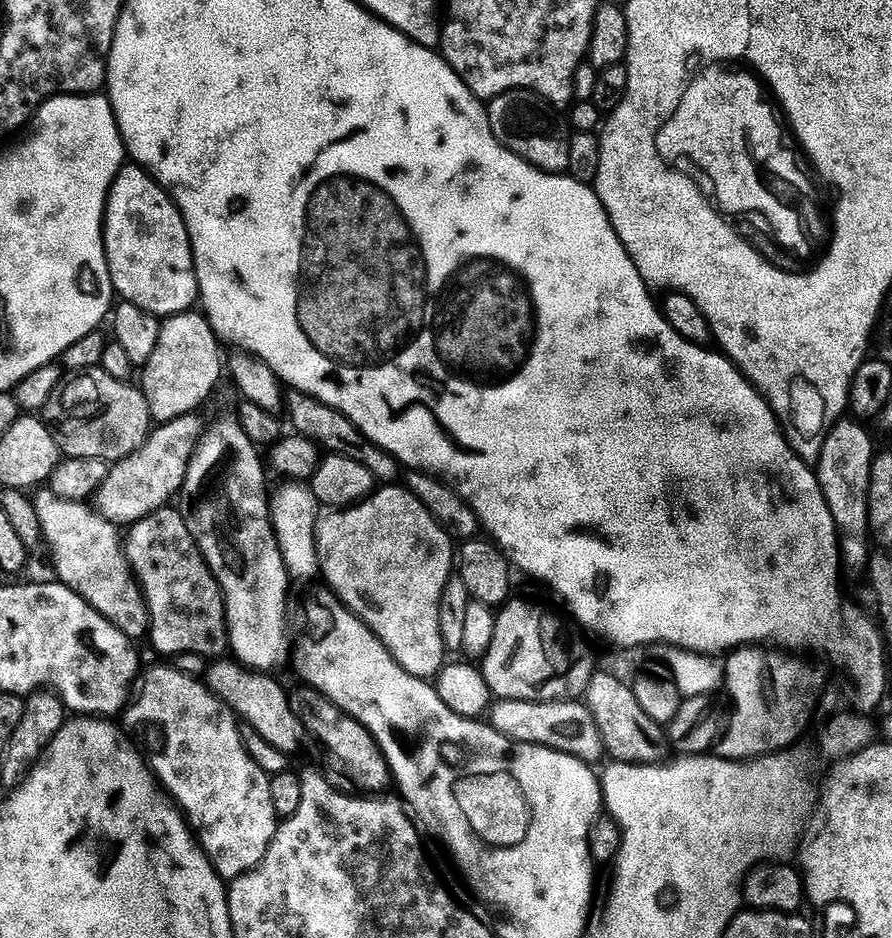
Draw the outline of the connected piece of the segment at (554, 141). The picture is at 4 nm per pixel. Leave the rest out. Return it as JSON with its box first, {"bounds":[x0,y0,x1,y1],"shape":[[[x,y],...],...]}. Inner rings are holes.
{"bounds":[487,92,574,172],"shape":[[[507,92],[491,100],[487,109],[490,126],[505,148],[543,172],[568,172],[574,132],[547,100],[540,99],[535,92]]]}

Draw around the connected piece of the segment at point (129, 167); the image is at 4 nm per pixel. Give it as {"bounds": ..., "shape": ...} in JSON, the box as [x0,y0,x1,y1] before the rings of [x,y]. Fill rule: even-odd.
{"bounds":[104,162,200,318],"shape":[[[135,162],[125,163],[116,176],[116,181],[112,184],[112,188],[108,191],[108,206],[104,210],[104,253],[108,259],[108,269],[110,270],[110,278],[112,279],[115,295],[123,303],[139,306],[142,310],[161,318],[176,316],[179,312],[186,312],[197,307],[200,298],[200,287],[196,277],[196,260],[192,257],[192,243],[190,242],[190,234],[186,230],[186,222],[182,218],[178,206],[168,197],[167,188],[159,184],[151,172],[141,168]]]}

